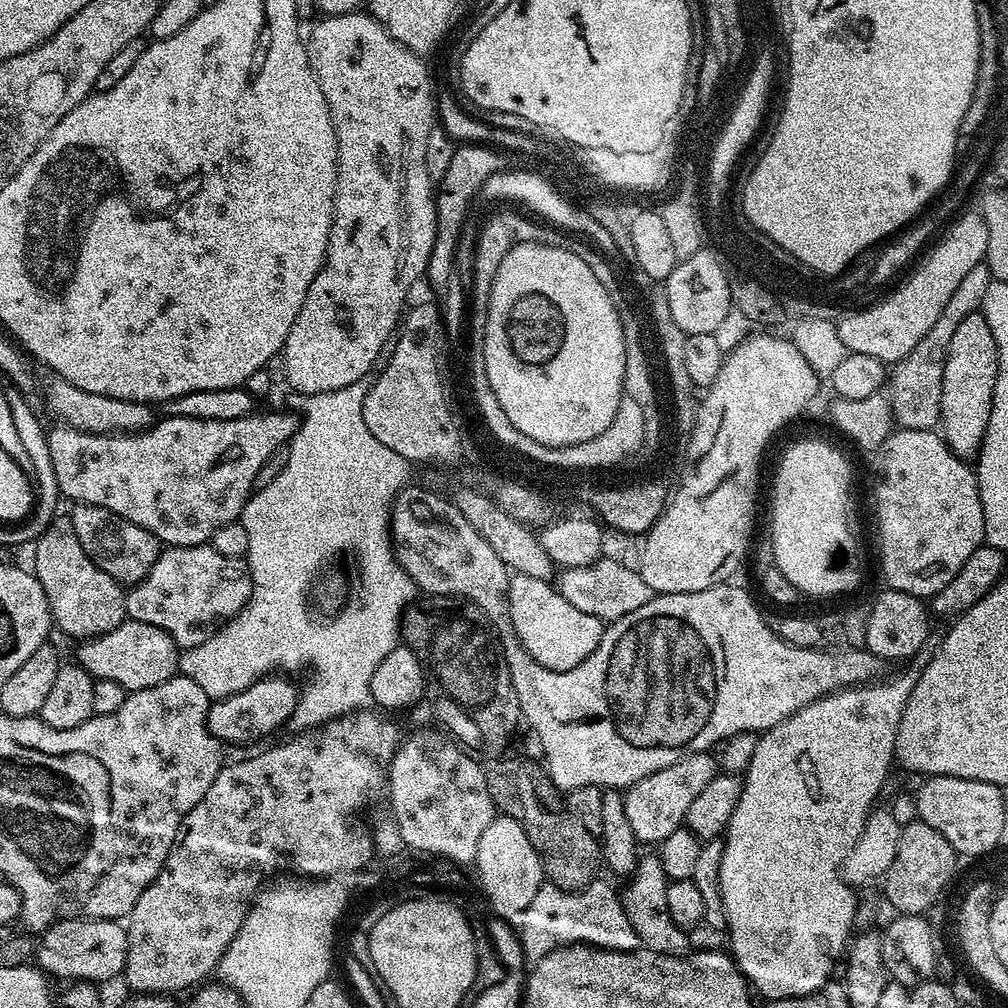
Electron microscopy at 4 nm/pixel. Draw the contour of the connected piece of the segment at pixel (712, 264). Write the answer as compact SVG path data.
M704 252L704 256L692 256L688 264L677 263L667 280L663 281L663 286L670 315L684 336L719 333L728 315L733 315L730 283L721 267L716 268L716 260L712 260L708 252Z

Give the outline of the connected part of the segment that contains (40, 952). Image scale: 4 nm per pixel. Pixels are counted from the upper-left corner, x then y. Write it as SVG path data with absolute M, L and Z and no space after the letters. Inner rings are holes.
M61 918L39 937L34 964L45 974L61 976L64 982L101 982L100 980L112 980L115 976L117 979L123 973L127 953L128 930L120 920Z

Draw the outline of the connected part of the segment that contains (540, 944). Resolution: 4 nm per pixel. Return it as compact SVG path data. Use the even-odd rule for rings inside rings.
M603 878L593 880L576 892L565 892L547 882L541 884L530 906L520 912L518 923L520 949L528 962L538 961L547 952L566 944L590 944L593 948L615 952L634 952L641 947L638 934L634 934L634 926L630 926L630 918L626 918L620 892L612 889Z

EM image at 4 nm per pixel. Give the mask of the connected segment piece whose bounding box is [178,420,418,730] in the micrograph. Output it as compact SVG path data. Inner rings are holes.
M340 420L337 424L326 425L325 428L320 424L312 424L308 428L308 436L303 436L301 435L299 440L301 439L300 448L304 452L300 452L300 448L296 445L296 442L288 444L290 462L286 462L286 470L282 470L282 474L278 474L278 478L274 478L274 482L270 482L270 486L253 491L252 497L246 502L244 513L240 515L238 521L250 538L249 548L246 553L246 563L251 574L251 598L246 602L244 609L234 619L223 624L213 636L206 638L206 642L181 651L178 672L179 675L198 682L198 686L202 686L202 690L206 690L209 701L215 702L226 699L233 692L246 690L250 685L263 680L265 676L279 672L292 674L288 672L300 672L303 668L309 668L312 673L308 676L308 685L302 688L302 691L299 693L296 709L294 710L290 724L291 727L296 727L296 730L311 730L321 724L327 724L329 720L337 720L339 716L347 716L349 712L358 712L367 709L372 704L370 678L374 678L374 670L378 670L378 662L382 662L382 658L386 658L386 654L390 654L390 650L394 650L401 643L400 622L404 619L404 611L408 609L408 605L417 599L418 589L410 574L396 560L392 537L390 535L392 503L396 501L396 495L409 483L407 474L399 472L396 468L363 468L356 460L343 460L343 456L347 454L352 440L356 440L359 436L362 436L362 428L359 423L351 424L348 420ZM343 551L350 551L358 557L358 562L360 562L360 568L362 569L360 593L356 595L356 601L350 605L350 612L342 613L337 620L316 620L311 616L308 603L306 602L308 580L312 580L312 572L316 572L316 568L320 568L320 564L324 564L324 560L332 560L332 556L336 556L336 552Z

